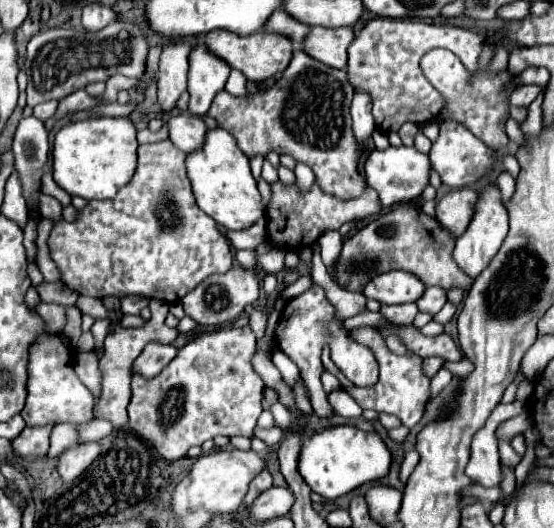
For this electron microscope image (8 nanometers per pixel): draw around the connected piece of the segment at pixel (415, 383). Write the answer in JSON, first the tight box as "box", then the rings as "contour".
{"box":[322,327,430,427],"contour":[[[360,327],[360,329],[354,329],[354,339],[358,341],[358,343],[366,343],[368,347],[374,347],[374,355],[376,355],[376,359],[378,359],[378,365],[380,365],[380,379],[378,379],[378,383],[376,385],[372,385],[372,387],[356,387],[356,385],[352,385],[346,377],[344,377],[344,373],[332,363],[332,359],[330,359],[330,347],[326,345],[324,349],[322,349],[322,363],[324,363],[324,367],[326,367],[326,371],[330,371],[332,375],[336,375],[338,379],[340,379],[340,383],[342,383],[342,387],[350,393],[350,397],[362,407],[362,409],[374,409],[374,411],[384,411],[384,413],[392,413],[392,415],[396,415],[406,427],[414,427],[420,419],[422,419],[422,415],[424,415],[424,411],[426,411],[426,405],[428,405],[428,401],[430,401],[430,377],[424,373],[424,369],[422,369],[422,357],[420,355],[396,355],[396,353],[392,353],[388,347],[386,347],[386,343],[382,341],[382,337],[378,337],[378,331],[376,329],[372,329],[372,327]]]}

